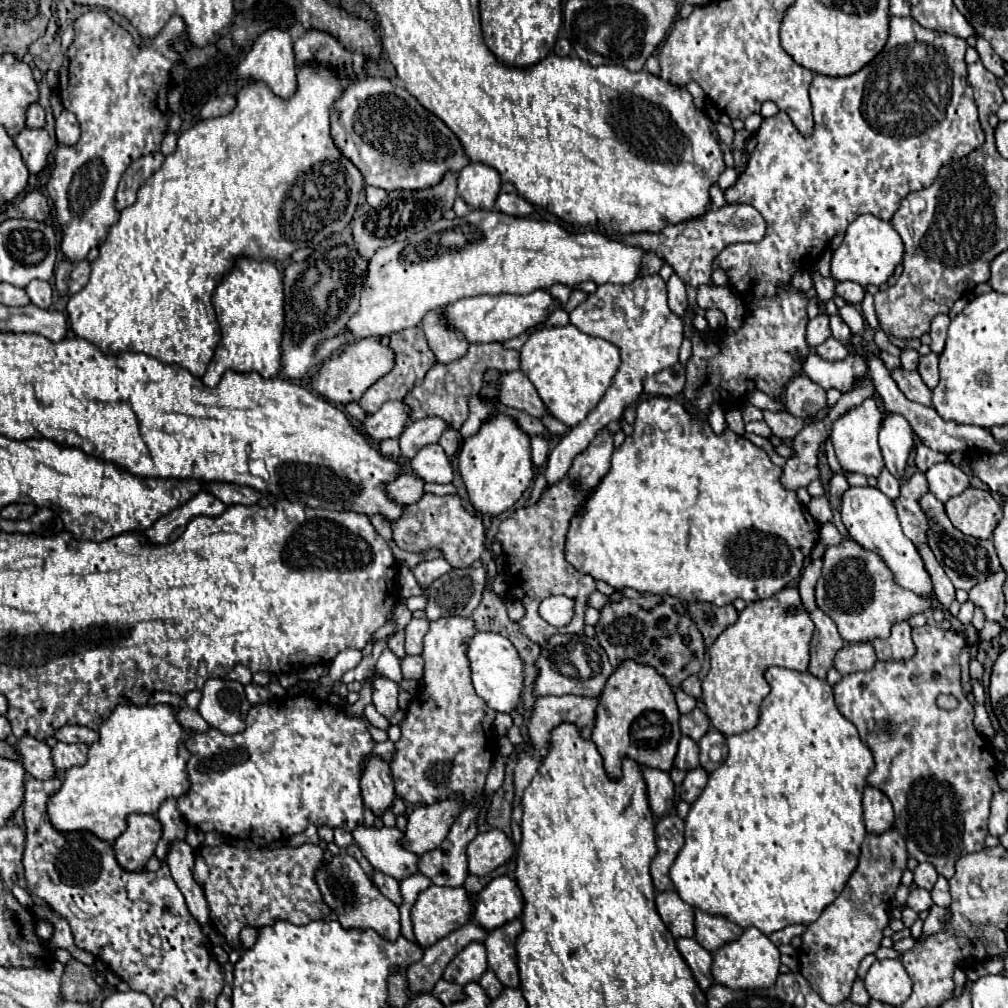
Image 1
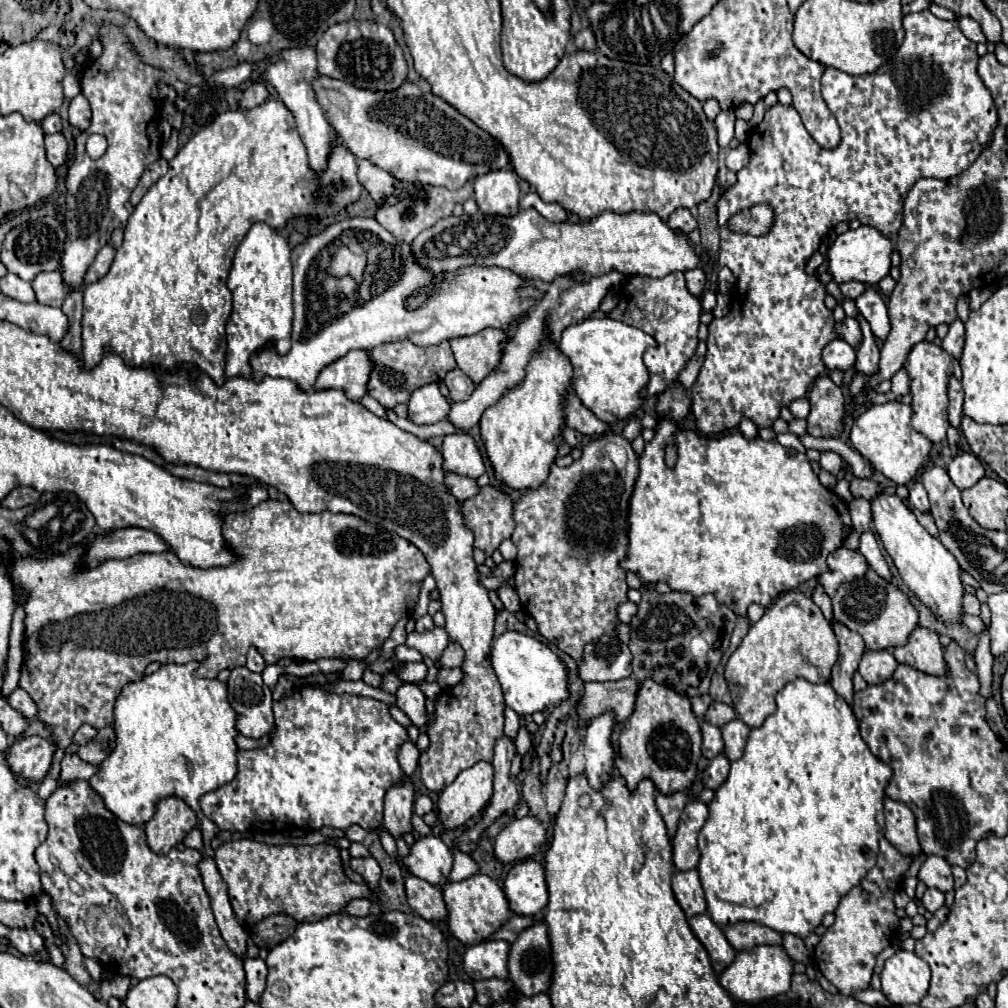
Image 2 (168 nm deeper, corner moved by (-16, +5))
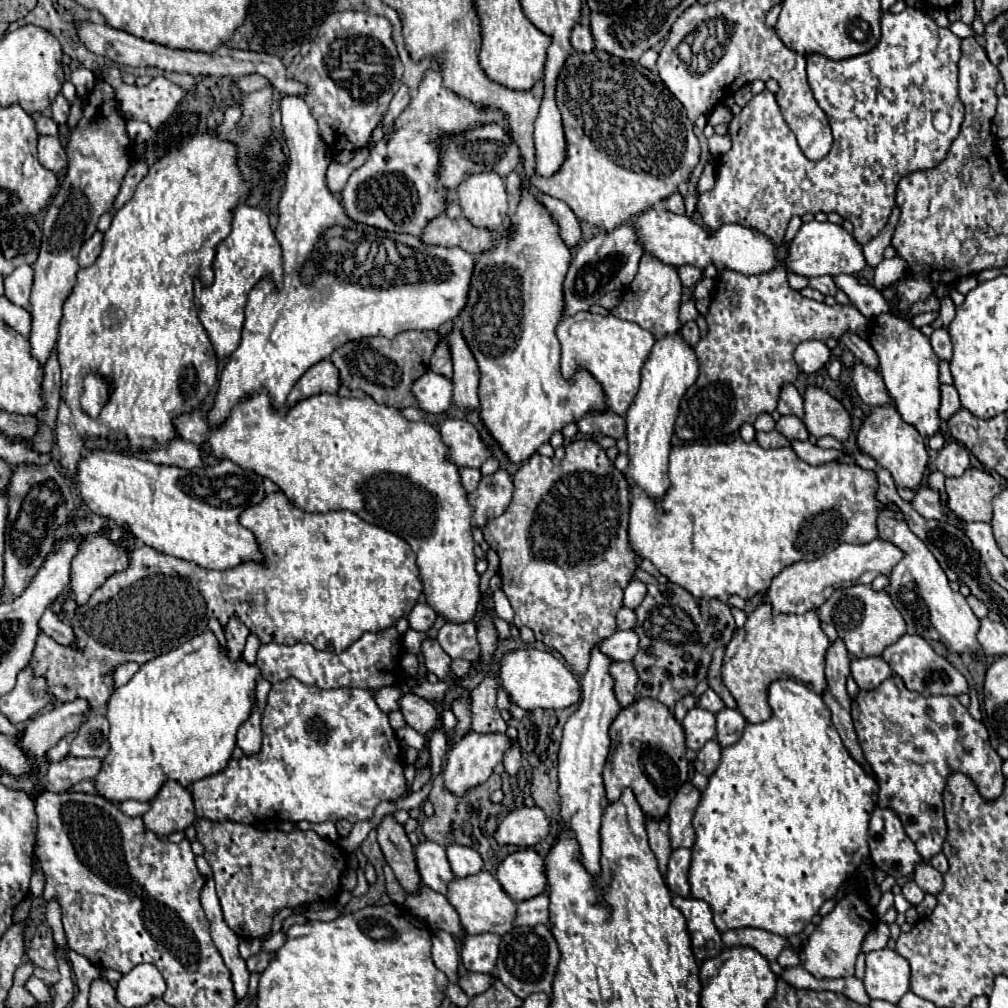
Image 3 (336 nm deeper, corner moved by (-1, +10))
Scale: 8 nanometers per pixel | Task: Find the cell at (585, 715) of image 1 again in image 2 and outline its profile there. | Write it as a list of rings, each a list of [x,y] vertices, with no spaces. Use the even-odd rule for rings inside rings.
[[[628,677],[608,683],[584,683],[584,691],[576,705],[578,727],[586,729],[592,719],[612,713],[614,721],[626,721],[634,709],[638,681]]]

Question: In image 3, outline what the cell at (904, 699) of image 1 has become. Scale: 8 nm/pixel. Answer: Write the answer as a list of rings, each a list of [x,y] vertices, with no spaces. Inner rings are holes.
[[[891,676],[873,692],[859,692],[853,700],[853,722],[859,744],[867,762],[871,764],[877,782],[879,782],[879,808],[889,808],[901,820],[907,836],[915,842],[917,852],[925,862],[929,862],[943,848],[943,840],[947,834],[947,824],[943,816],[943,788],[945,780],[951,772],[965,772],[977,786],[983,798],[995,800],[1003,792],[1005,776],[1001,772],[1003,760],[989,744],[987,728],[975,720],[969,710],[955,696],[921,696],[919,692],[911,692],[901,684],[899,676]]]

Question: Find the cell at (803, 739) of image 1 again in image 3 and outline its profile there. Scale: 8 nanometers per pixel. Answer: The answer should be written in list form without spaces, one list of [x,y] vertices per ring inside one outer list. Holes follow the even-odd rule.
[[[775,680],[769,686],[769,704],[773,708],[773,716],[759,724],[747,724],[739,742],[723,748],[721,762],[713,776],[709,778],[709,786],[705,788],[699,808],[693,818],[697,840],[693,844],[693,860],[689,870],[691,894],[695,898],[705,900],[713,910],[713,922],[719,932],[737,930],[737,928],[761,928],[779,936],[799,934],[807,922],[819,912],[825,900],[833,898],[837,888],[861,866],[861,862],[869,856],[867,838],[869,838],[869,818],[877,804],[877,780],[869,776],[847,752],[837,730],[831,724],[831,712],[825,706],[823,698],[811,692],[805,684],[795,680]]]

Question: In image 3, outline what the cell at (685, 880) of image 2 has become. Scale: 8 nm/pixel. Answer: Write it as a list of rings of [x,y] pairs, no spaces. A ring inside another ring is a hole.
[[[677,848],[671,854],[669,860],[669,870],[667,870],[667,886],[673,894],[679,896],[691,896],[691,888],[689,888],[689,880],[687,880],[687,872],[691,866],[691,850],[689,848]]]

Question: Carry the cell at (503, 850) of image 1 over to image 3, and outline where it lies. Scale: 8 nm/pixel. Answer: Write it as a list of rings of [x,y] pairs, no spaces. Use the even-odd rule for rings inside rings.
[[[521,806],[505,816],[505,820],[495,832],[495,838],[499,844],[535,846],[549,836],[549,830],[551,830],[549,818],[539,806],[535,808]]]

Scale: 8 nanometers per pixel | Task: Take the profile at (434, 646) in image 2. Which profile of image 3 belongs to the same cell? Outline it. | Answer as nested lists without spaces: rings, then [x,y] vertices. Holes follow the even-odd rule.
[[[427,638],[421,646],[423,656],[425,656],[425,666],[431,674],[435,674],[441,682],[451,682],[455,676],[451,674],[451,656],[439,646],[437,640]]]

